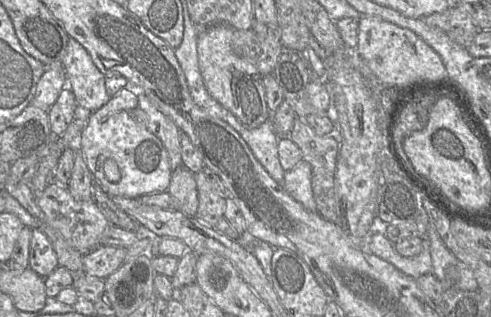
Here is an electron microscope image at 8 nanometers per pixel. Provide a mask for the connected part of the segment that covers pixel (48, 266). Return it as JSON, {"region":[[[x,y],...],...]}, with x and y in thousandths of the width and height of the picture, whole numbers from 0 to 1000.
{"region":[[[65,722],[59,845],[88,877],[120,842],[116,801],[100,751],[79,722]]]}

